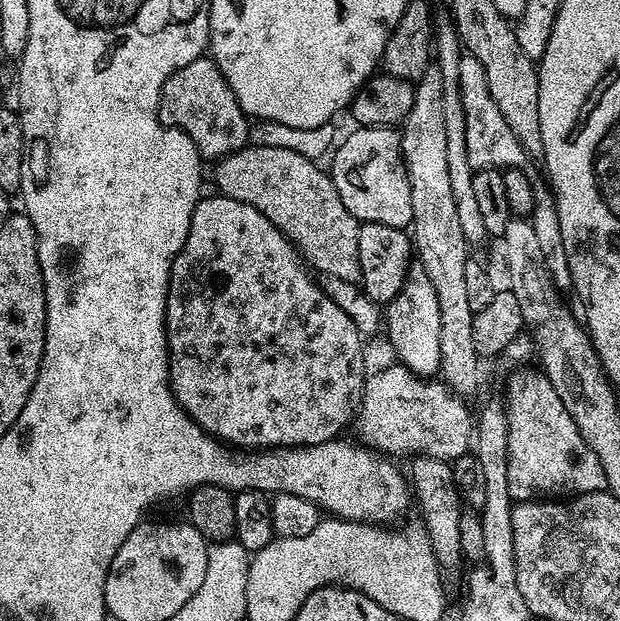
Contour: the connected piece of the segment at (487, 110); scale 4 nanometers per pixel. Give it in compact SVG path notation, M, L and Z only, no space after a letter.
M468 53L462 54L459 61L459 90L466 118L467 161L471 167L481 169L486 166L485 159L497 159L498 168L520 168L521 162L527 159L523 145L515 133L511 133L507 121L503 121L503 113L499 113L499 105L495 105L495 97L491 97L491 89L487 87L487 73L483 73L483 65L479 65L479 61Z

